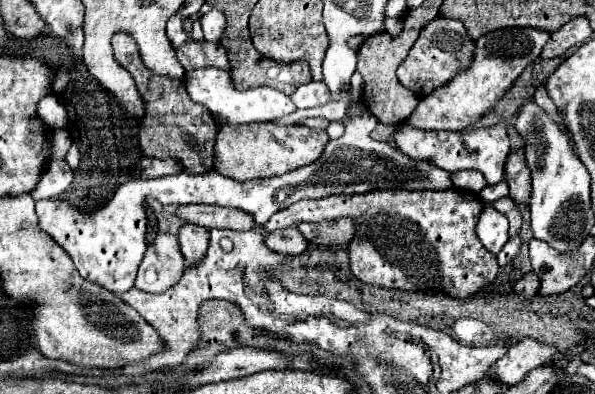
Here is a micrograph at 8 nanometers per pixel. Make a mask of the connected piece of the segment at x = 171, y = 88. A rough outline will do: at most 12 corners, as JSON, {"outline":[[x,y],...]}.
{"outline":[[127,33],[113,55],[145,103],[145,157],[215,169],[217,123],[183,79],[151,75]]}

